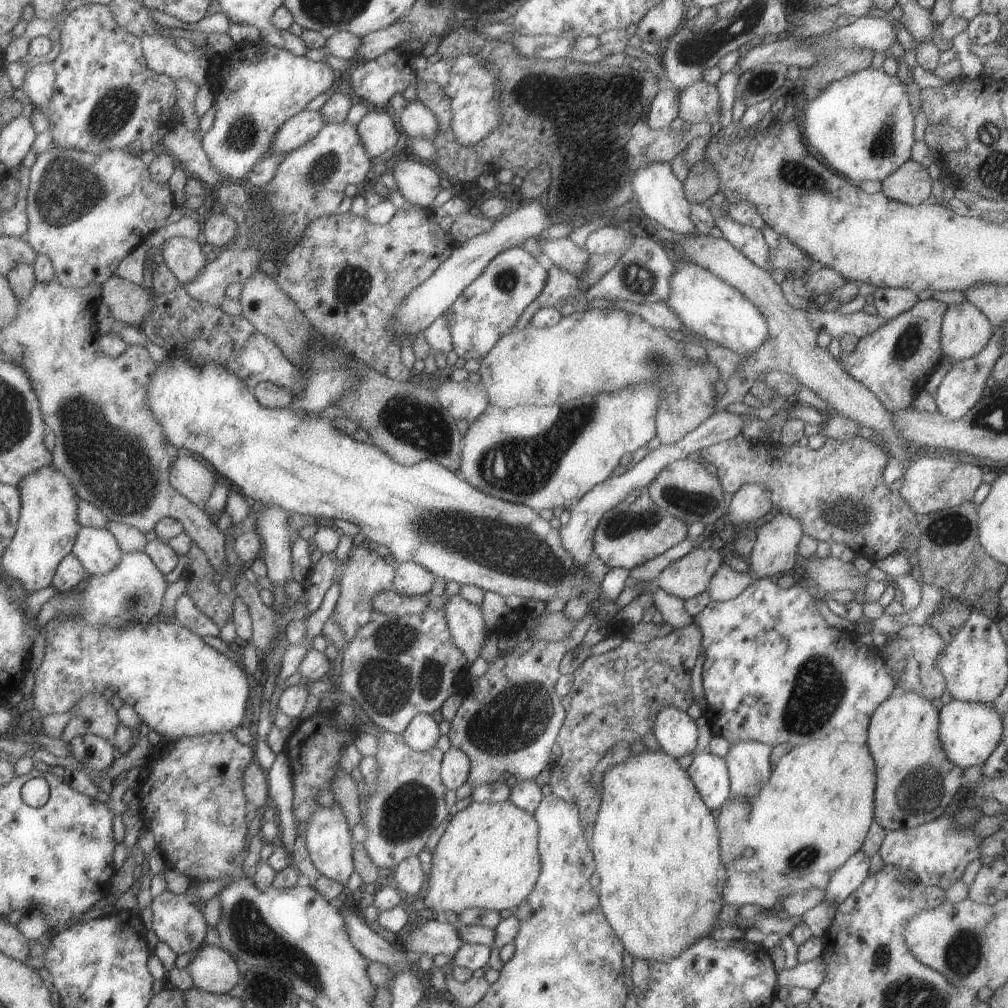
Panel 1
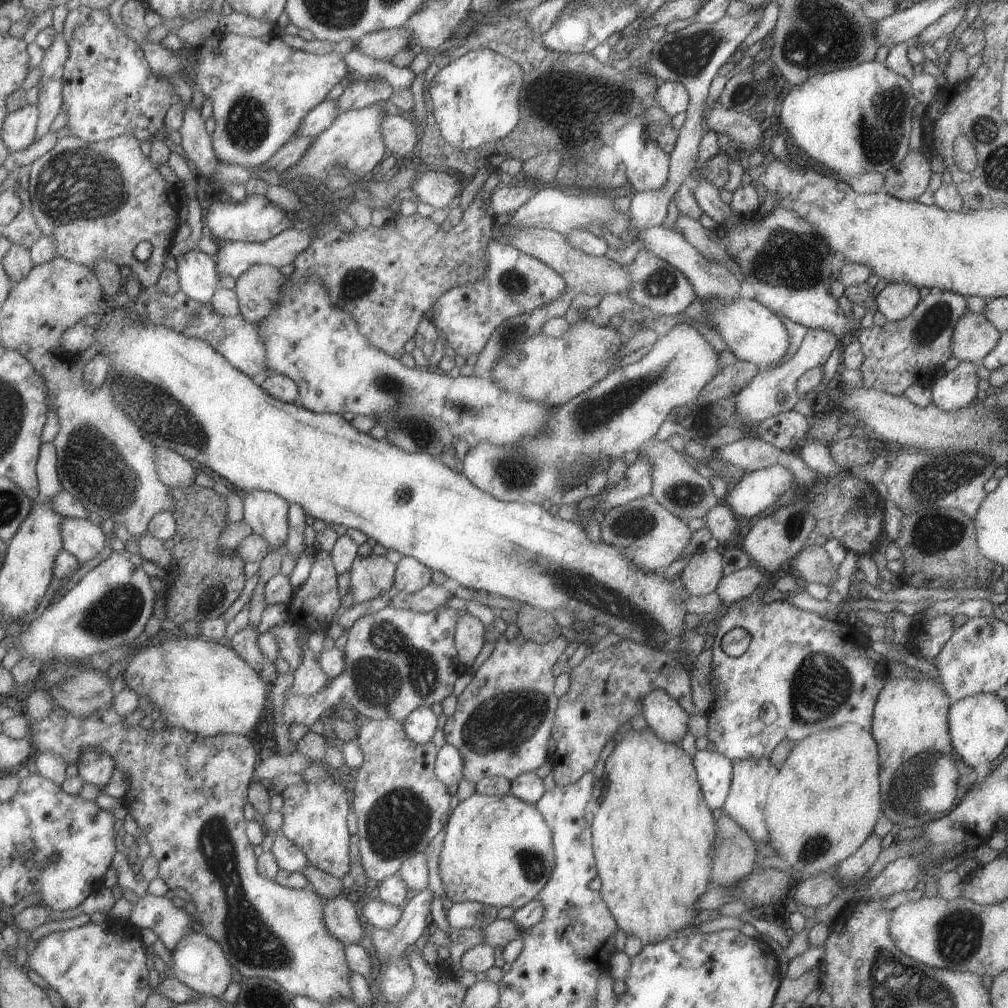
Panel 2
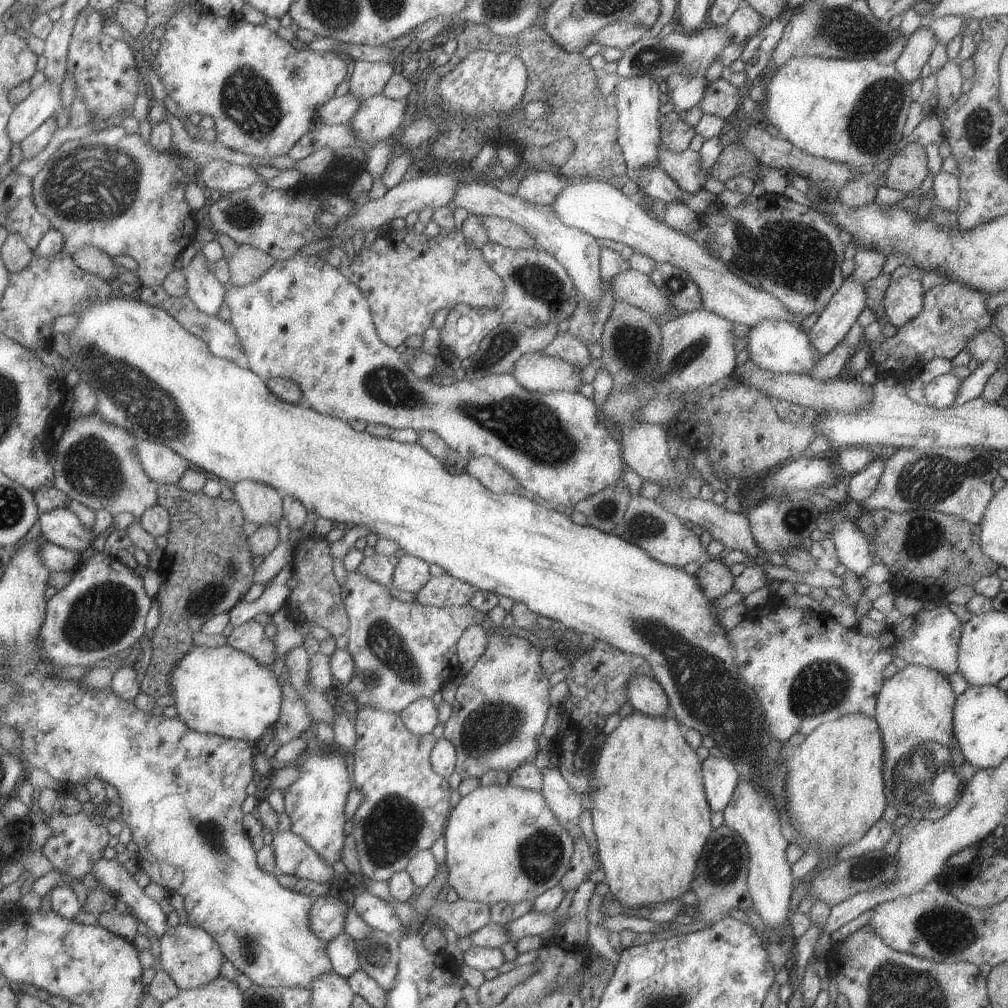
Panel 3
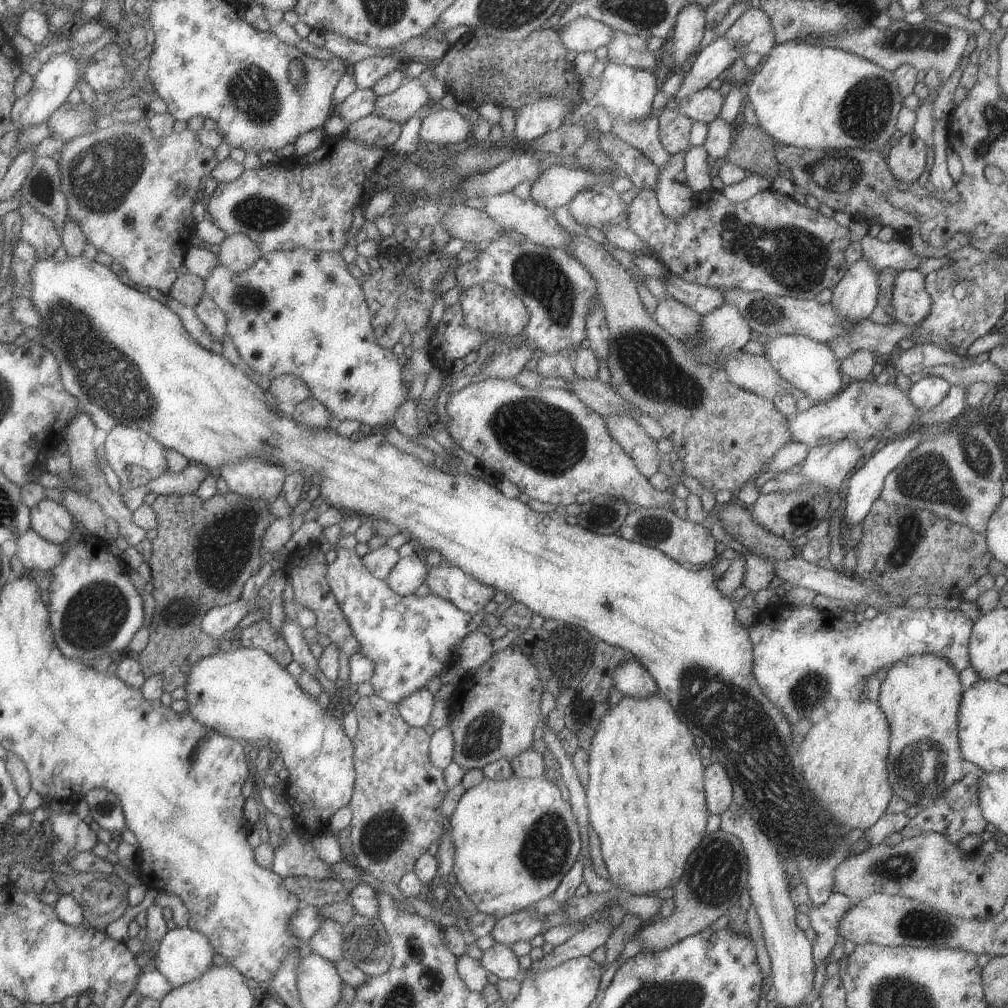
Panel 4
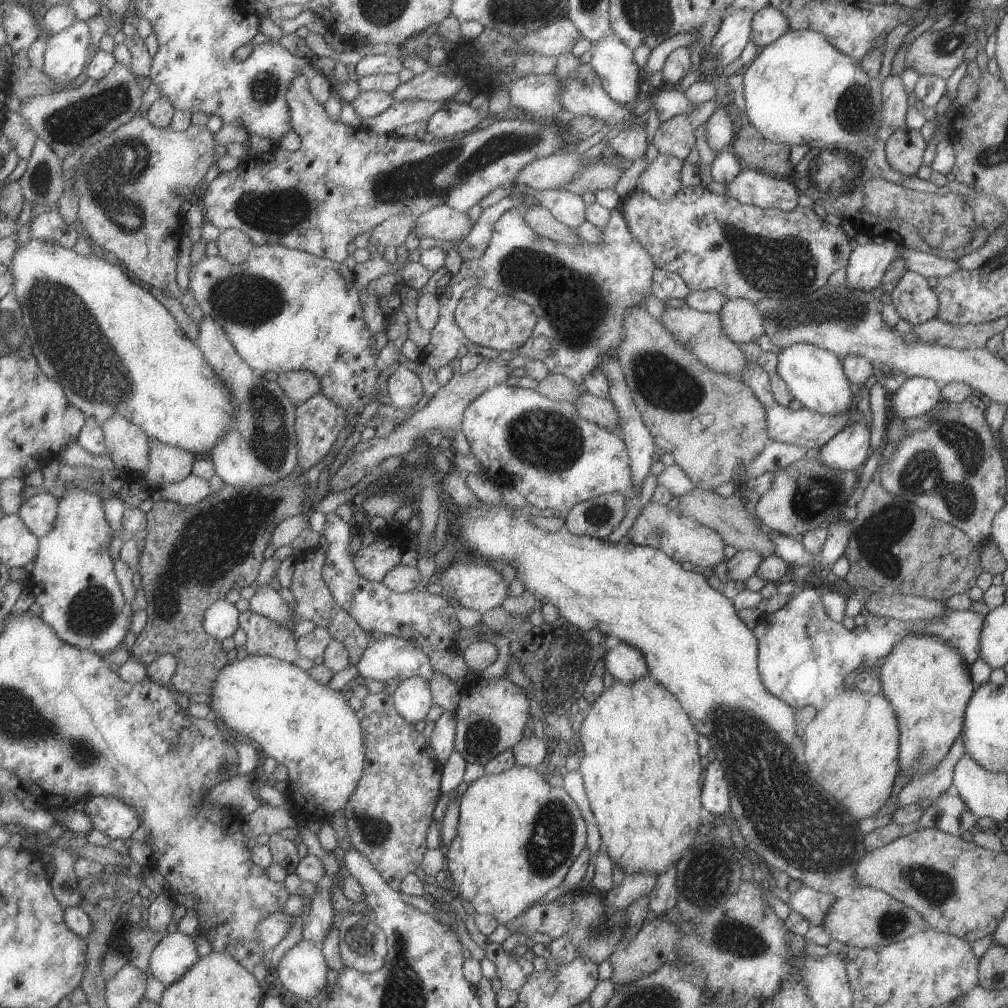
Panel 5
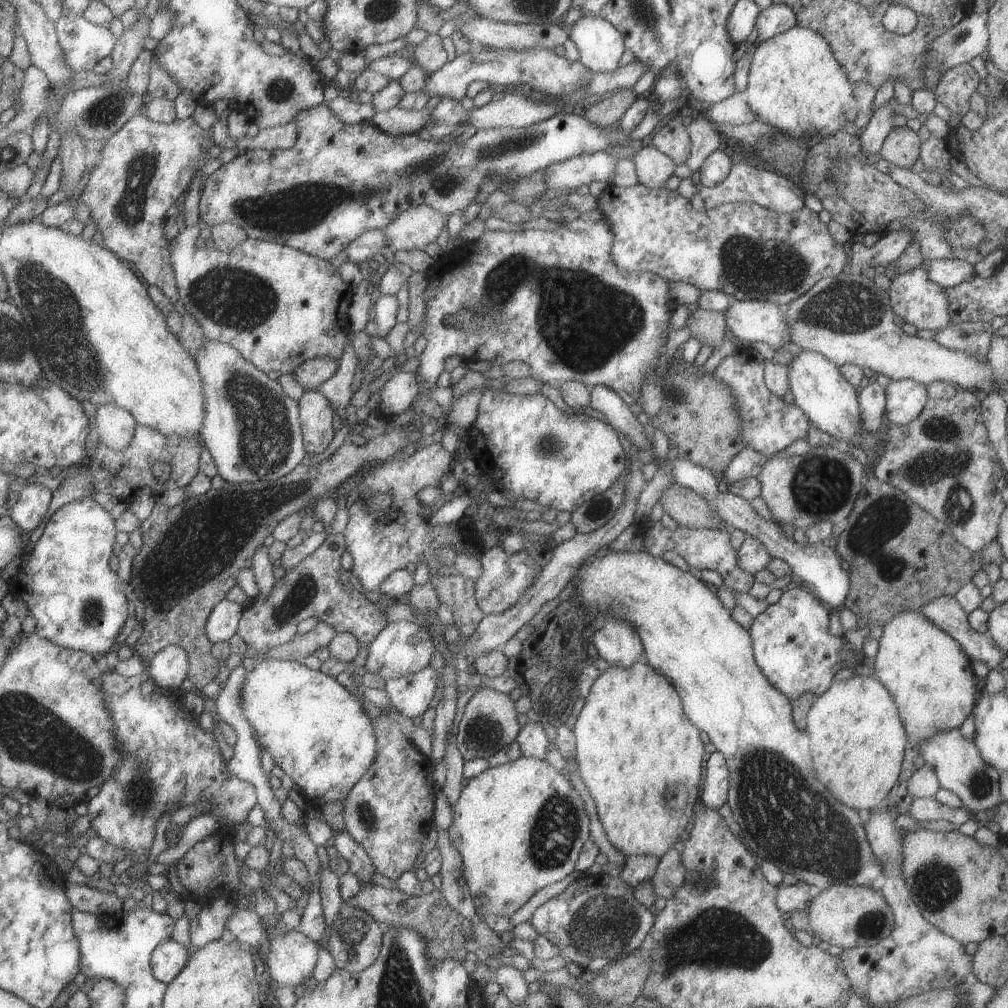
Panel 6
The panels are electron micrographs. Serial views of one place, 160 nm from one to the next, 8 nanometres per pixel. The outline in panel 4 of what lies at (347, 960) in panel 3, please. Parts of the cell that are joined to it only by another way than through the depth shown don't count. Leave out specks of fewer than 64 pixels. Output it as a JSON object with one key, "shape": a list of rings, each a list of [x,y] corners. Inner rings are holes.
{"shape":[[[333,918],[323,920],[321,930],[309,940],[312,951],[319,952],[321,956],[331,960],[334,964],[341,962],[345,958],[343,942],[345,942],[343,926]]]}

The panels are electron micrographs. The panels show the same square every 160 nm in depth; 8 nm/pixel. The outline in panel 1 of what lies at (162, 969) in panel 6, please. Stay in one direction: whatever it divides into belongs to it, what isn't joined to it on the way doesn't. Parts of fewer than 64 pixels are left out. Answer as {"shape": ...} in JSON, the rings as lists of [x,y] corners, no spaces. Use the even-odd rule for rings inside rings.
{"shape":[[[205,944],[195,952],[187,967],[197,987],[210,993],[223,994],[241,984],[243,974],[236,961],[225,948]]]}

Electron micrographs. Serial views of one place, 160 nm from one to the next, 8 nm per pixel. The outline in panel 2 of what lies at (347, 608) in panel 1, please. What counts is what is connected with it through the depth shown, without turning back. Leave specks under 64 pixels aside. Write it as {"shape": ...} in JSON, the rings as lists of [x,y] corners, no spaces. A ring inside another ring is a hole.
{"shape":[[[384,555],[358,556],[350,570],[350,589],[354,603],[367,602],[396,586],[397,565]]]}

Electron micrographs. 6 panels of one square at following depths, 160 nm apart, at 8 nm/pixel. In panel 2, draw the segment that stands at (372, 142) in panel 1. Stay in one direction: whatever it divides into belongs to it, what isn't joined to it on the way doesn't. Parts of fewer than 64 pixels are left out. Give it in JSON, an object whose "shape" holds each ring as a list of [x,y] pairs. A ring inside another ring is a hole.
{"shape":[[[403,113],[384,114],[380,124],[387,154],[407,156],[417,143],[420,129],[414,119]]]}

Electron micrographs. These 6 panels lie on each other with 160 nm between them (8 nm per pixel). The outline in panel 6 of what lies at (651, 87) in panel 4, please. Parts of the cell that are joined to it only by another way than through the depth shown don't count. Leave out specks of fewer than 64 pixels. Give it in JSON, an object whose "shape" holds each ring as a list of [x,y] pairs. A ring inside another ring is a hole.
{"shape":[[[595,15],[580,17],[567,29],[568,38],[575,43],[581,61],[594,73],[613,72],[626,51],[620,32],[606,20]]]}

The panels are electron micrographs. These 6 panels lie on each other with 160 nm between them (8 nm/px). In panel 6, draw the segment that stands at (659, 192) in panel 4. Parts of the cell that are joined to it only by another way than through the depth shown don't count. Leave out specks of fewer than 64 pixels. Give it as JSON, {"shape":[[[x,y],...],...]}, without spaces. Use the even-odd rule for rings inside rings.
{"shape":[[[655,147],[636,148],[632,161],[636,168],[638,183],[650,189],[660,189],[665,181],[674,174],[676,164]]]}

